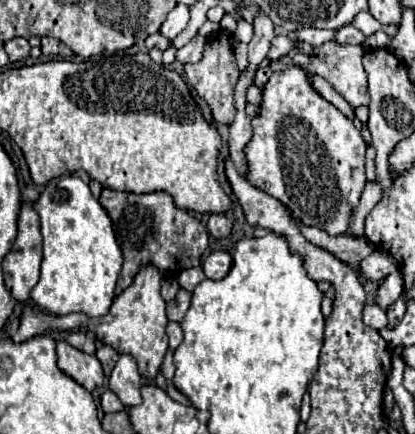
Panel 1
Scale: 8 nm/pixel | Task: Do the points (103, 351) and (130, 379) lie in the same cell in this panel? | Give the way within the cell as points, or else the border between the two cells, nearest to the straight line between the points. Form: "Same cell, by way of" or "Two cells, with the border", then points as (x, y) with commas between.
Two cells, with the border (107, 379), (110, 377), (112, 370), (115, 368), (116, 362), (118, 362), (119, 360), (119, 355)

